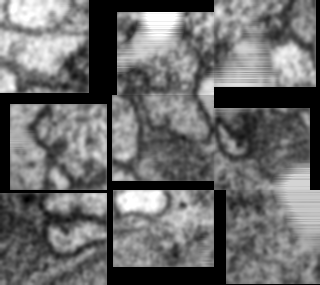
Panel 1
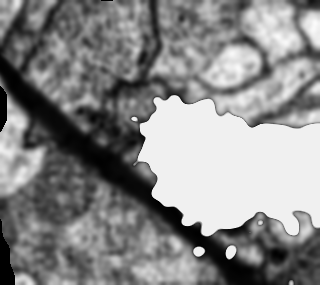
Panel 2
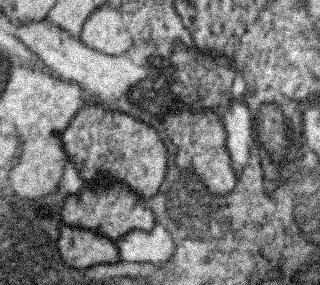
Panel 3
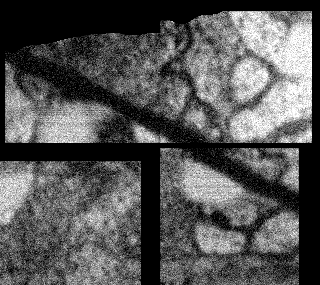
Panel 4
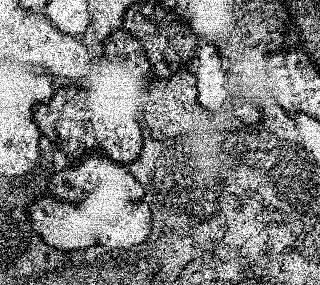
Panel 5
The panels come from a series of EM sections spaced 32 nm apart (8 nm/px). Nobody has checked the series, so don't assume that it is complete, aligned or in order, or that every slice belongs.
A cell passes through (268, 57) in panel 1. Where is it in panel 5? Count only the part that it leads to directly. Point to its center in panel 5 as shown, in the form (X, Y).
(294, 80)

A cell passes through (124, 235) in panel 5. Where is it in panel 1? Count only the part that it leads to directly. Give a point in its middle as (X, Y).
(146, 197)

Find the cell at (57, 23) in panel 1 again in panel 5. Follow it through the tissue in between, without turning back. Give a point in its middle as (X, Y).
(68, 12)

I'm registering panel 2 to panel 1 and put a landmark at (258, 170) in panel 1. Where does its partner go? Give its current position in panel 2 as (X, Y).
(92, 201)

